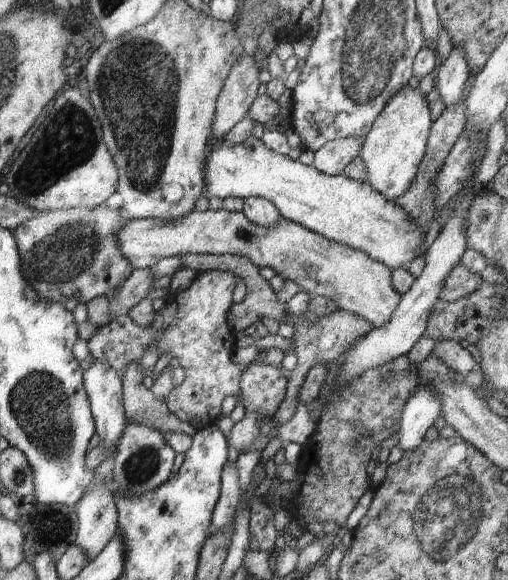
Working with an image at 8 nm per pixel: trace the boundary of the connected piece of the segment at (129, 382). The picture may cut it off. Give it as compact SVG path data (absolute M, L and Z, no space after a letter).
M131 362L120 372L126 418L138 425L154 428L162 435L177 432L195 436L196 430L191 424L179 420L164 401L157 399L151 389L143 386L144 376L139 365L137 362Z

